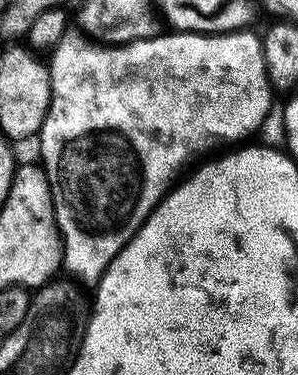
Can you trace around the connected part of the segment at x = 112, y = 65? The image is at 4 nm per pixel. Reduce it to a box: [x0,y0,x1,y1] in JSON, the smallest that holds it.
[39,32,275,284]

